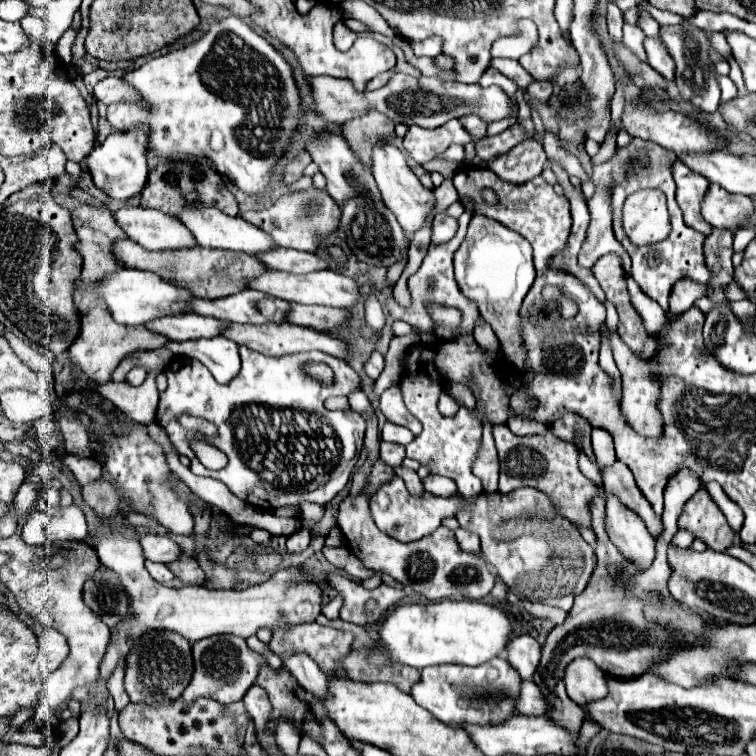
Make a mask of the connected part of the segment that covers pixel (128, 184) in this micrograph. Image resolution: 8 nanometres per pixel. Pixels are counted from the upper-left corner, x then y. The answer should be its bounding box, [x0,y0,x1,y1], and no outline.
[84,128,148,200]

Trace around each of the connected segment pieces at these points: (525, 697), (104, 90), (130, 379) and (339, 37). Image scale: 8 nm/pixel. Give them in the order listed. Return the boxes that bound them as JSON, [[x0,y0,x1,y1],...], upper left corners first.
[[516,680,546,716],[94,76,144,104],[126,366,148,386],[334,22,356,50]]

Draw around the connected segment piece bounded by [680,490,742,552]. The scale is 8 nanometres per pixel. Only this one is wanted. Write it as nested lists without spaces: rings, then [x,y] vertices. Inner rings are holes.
[[[698,490],[692,500],[686,502],[680,516],[680,528],[700,538],[708,548],[726,552],[732,544],[742,544],[740,536],[728,526],[724,514],[710,500],[706,490]]]

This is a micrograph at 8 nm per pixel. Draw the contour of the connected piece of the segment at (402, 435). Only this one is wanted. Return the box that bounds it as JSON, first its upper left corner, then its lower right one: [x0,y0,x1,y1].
[380,422,412,446]

